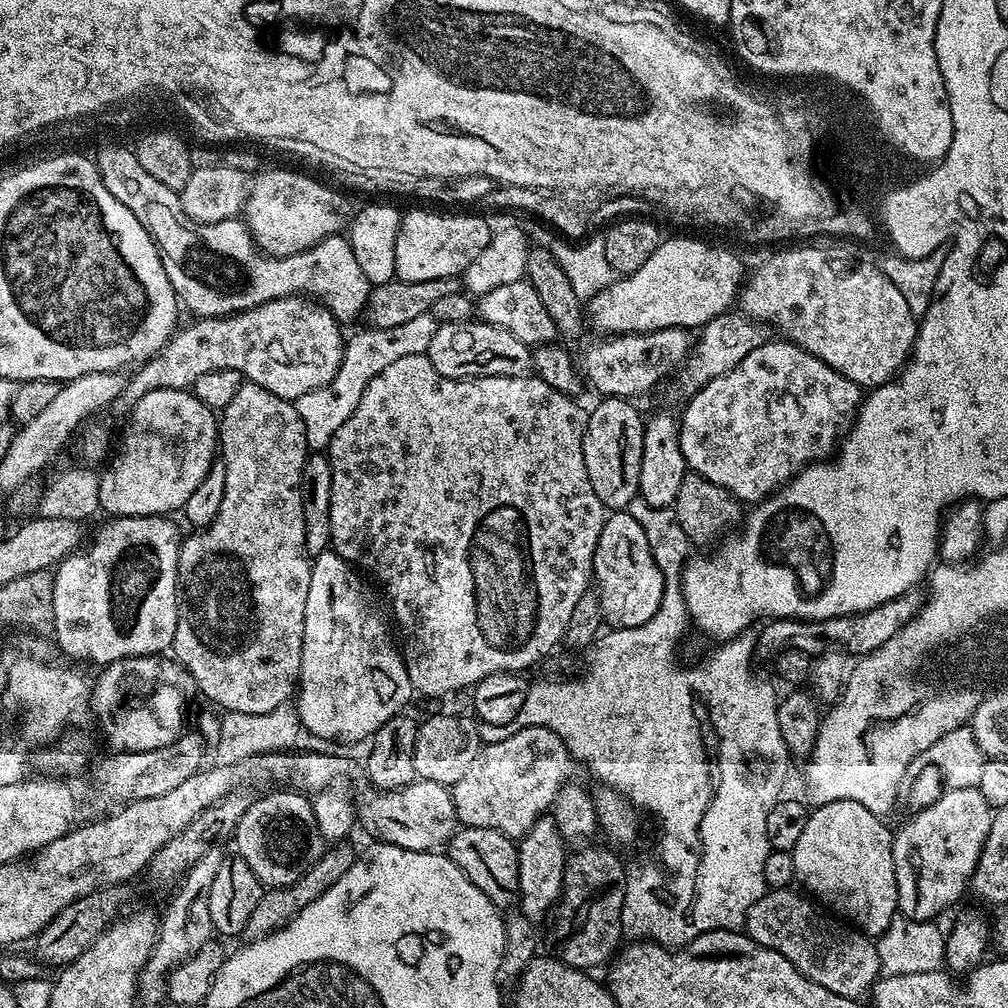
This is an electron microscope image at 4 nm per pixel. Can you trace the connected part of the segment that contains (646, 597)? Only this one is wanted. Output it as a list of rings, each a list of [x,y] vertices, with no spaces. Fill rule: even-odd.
[[[613,511],[605,519],[594,550],[592,575],[594,591],[600,597],[604,622],[609,629],[642,626],[642,622],[650,622],[650,618],[658,614],[666,572],[656,565],[655,559],[643,524],[639,524],[629,512]]]

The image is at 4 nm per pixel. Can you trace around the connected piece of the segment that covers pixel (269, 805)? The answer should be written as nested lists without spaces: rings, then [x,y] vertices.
[[[296,790],[272,792],[269,796],[253,799],[251,806],[236,823],[234,841],[239,859],[245,860],[254,870],[261,885],[284,888],[298,882],[324,857],[326,841],[318,830],[312,801]]]

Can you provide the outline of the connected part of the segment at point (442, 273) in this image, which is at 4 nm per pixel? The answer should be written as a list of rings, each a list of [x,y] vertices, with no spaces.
[[[420,208],[417,212],[403,213],[398,230],[398,246],[394,246],[394,266],[396,279],[405,282],[427,282],[431,279],[445,279],[448,276],[459,277],[468,269],[470,262],[486,250],[492,240],[493,229],[480,216],[447,216],[444,212],[427,212]]]

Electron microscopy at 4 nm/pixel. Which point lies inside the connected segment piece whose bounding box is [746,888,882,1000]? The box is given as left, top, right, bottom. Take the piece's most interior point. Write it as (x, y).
(845, 960)

